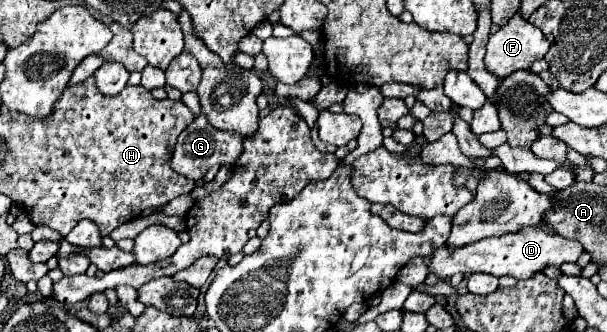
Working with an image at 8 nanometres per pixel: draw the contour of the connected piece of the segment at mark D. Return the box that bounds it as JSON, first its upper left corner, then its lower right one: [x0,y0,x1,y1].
[428,226,584,280]

